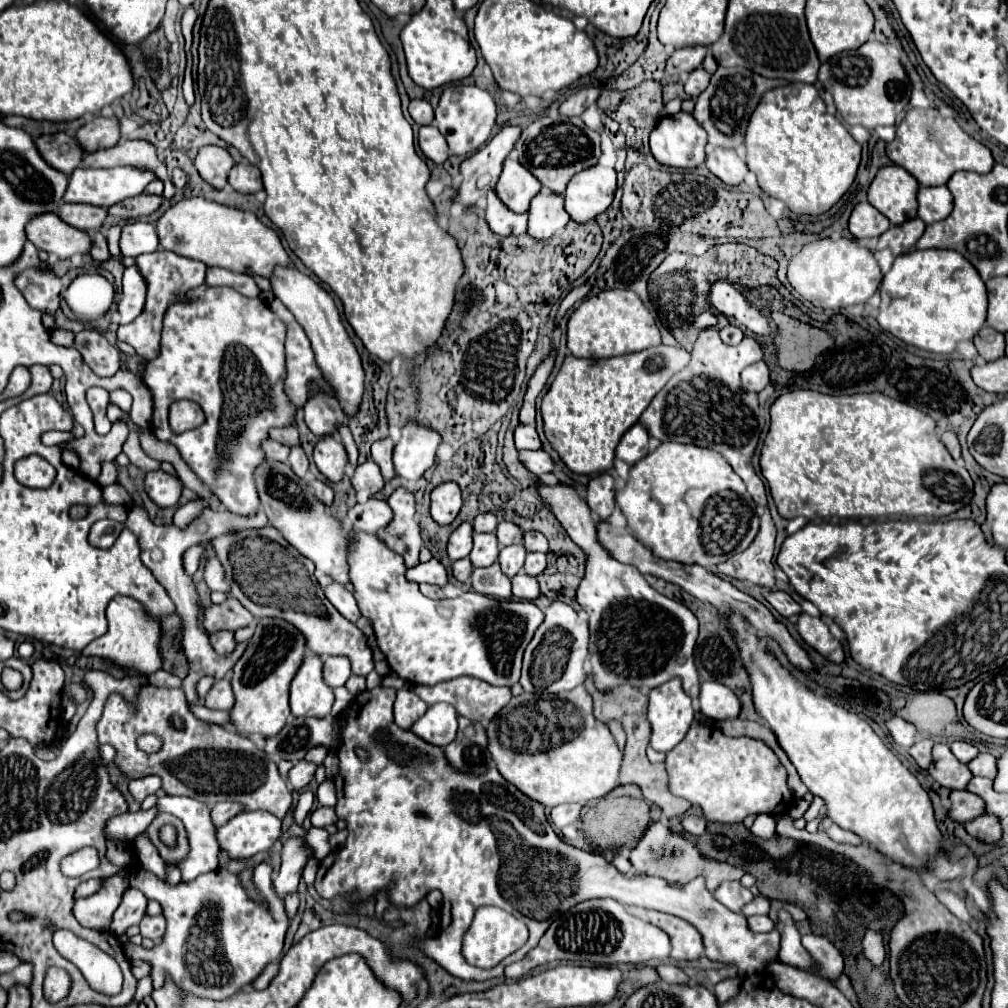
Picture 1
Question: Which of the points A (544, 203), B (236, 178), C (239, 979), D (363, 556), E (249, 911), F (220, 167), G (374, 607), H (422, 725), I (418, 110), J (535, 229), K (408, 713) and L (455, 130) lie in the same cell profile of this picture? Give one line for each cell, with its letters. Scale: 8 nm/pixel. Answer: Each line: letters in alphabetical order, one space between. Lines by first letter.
A J
B
C E
D G
F
H
I
K
L

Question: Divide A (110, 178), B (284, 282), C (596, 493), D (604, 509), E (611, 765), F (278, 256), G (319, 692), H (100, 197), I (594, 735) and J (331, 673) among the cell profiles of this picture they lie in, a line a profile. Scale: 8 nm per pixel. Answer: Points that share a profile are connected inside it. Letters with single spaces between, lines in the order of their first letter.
A H
B
C D
E I
F
G
J

